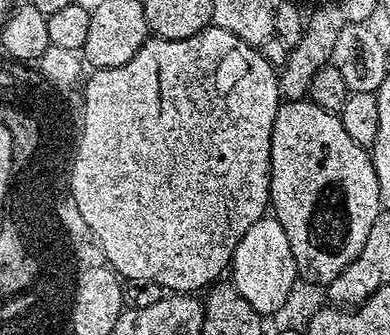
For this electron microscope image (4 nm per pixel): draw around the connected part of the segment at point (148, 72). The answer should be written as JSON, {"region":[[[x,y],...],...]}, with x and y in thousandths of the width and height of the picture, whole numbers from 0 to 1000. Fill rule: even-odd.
{"region":[[[546,75],[515,93],[510,104],[495,104],[479,116],[408,116],[403,110],[377,113],[374,131],[354,149],[349,170],[338,170],[338,182],[328,182],[305,200],[287,206],[267,206],[264,212],[244,209],[241,227],[223,233],[215,248],[215,293],[210,301],[210,370],[208,403],[200,409],[197,463],[190,481],[190,499],[182,504],[179,528],[179,576],[187,588],[195,621],[203,624],[205,645],[223,663],[226,681],[244,707],[246,725],[262,737],[264,755],[272,758],[272,782],[303,812],[315,836],[367,833],[369,839],[408,845],[436,875],[508,875],[508,866],[536,860],[551,842],[549,833],[569,806],[592,794],[600,746],[605,731],[626,707],[626,696],[636,696],[636,684],[646,684],[646,672],[656,672],[656,660],[667,660],[692,618],[692,412],[697,409],[697,385],[708,361],[708,337],[718,316],[718,224],[708,203],[677,173],[664,143],[649,140],[641,128],[628,128],[615,110],[605,110],[595,99],[585,99],[574,87]]]}

